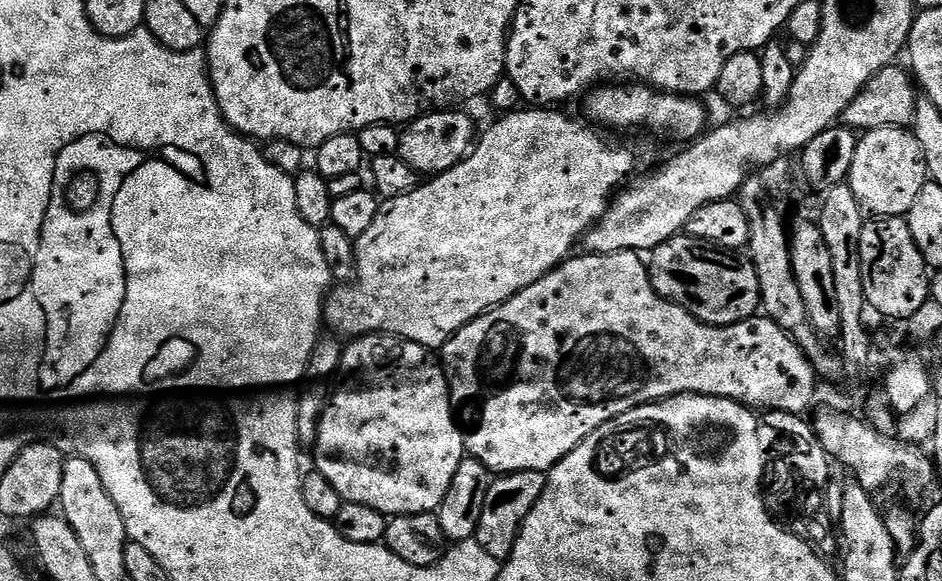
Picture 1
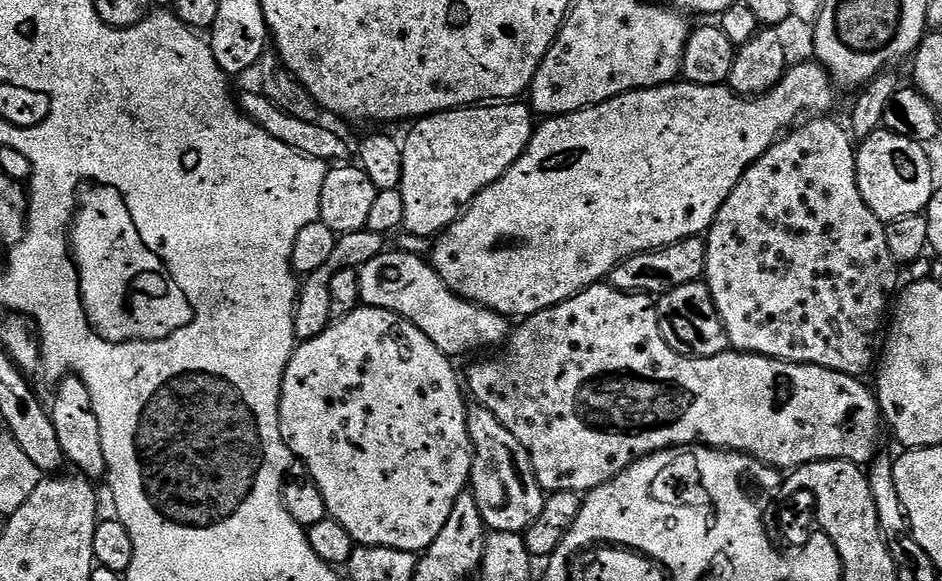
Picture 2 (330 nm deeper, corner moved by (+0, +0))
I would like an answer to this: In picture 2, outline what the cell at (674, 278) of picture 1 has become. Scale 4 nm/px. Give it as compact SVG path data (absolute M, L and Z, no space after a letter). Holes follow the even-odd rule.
M697 282L678 286L659 297L655 306L662 338L666 338L668 345L678 354L710 358L729 351L728 335L718 318L718 310L714 306L707 284Z

